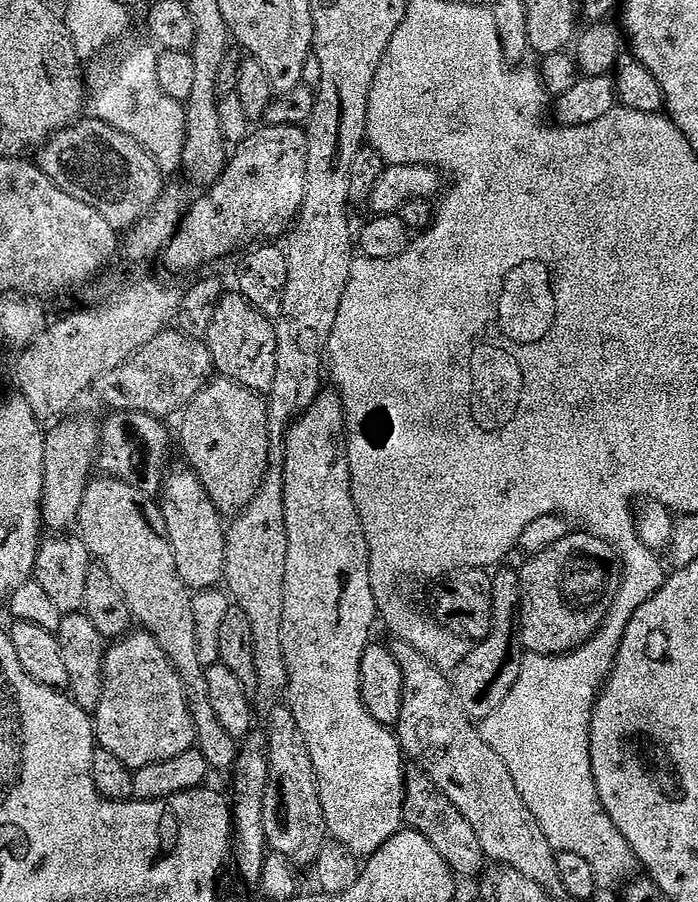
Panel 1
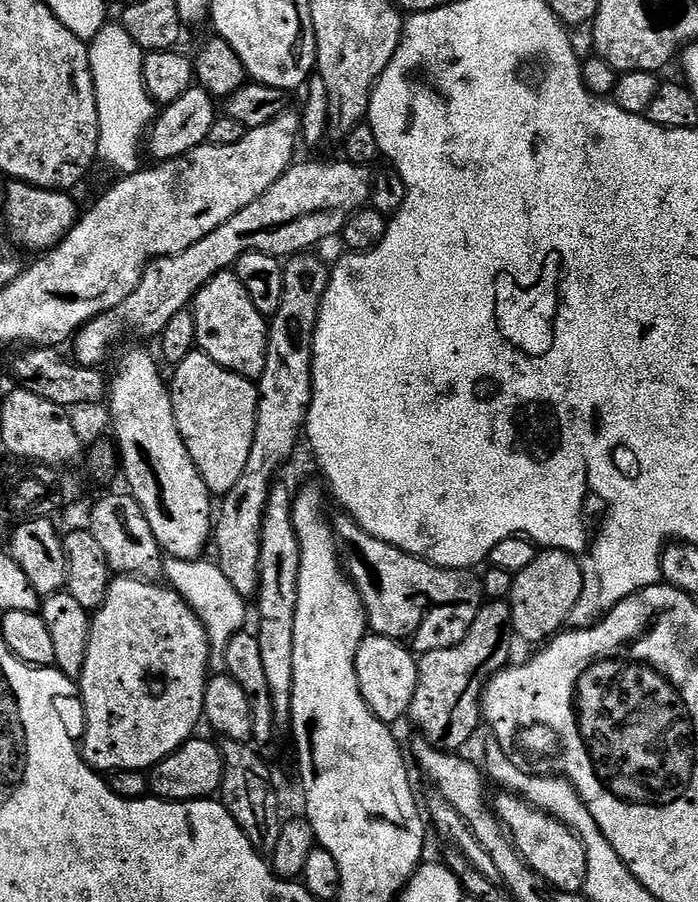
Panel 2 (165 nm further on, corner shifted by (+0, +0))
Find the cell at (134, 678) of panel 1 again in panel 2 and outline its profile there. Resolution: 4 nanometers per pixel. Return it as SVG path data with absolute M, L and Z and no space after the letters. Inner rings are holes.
M117 575L108 588L108 596L100 608L91 613L90 634L86 646L86 662L82 674L78 677L78 700L84 703L84 740L82 736L82 755L91 768L101 774L111 774L122 770L151 770L162 758L178 750L188 740L193 739L196 723L201 723L204 715L204 691L210 679L208 667L208 639L200 620L190 610L190 606L170 586L153 582L139 576Z

